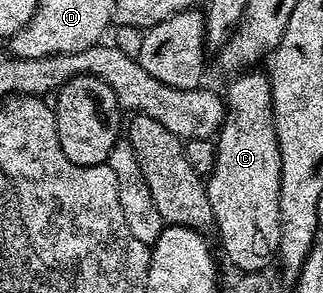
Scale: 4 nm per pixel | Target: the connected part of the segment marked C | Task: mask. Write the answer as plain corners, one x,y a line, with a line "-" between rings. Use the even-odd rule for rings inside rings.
242,73
237,76
238,79
230,87
230,92
225,92
224,102
228,108
228,118
222,125
221,131
216,136
217,159
215,161
214,170
208,175
206,183
206,192
210,198
212,205
212,213
214,214
214,227
218,235
222,238
222,247
226,250
226,255
230,258
229,266
238,268
241,272
265,272
269,263
275,262
278,246
280,245
280,237
282,230
280,229
280,183
282,181
282,153
278,144
278,133
274,129
274,101
270,92
270,81
265,74
263,75
246,75
250,73

